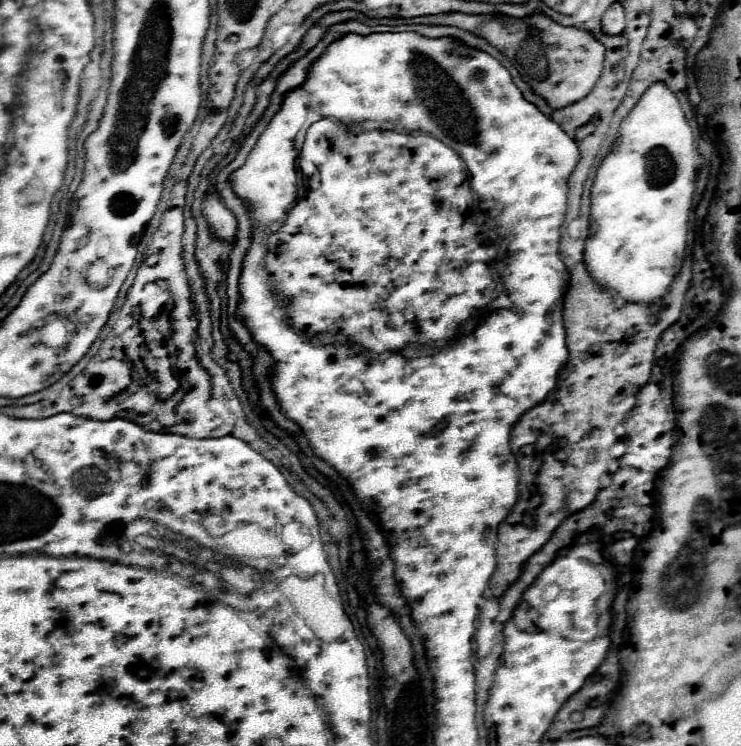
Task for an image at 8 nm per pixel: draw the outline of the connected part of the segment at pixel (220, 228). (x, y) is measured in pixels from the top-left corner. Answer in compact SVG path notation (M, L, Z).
M213 187L207 199L203 201L203 213L207 213L207 223L215 229L215 237L223 241L233 241L237 235L237 219L235 215L223 205L217 189Z

